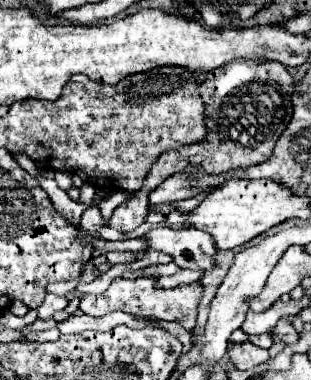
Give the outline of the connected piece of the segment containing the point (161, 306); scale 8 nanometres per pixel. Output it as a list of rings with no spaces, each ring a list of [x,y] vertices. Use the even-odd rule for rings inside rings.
[[[117,278],[117,280],[113,280],[113,284],[109,286],[109,290],[105,294],[99,294],[99,296],[97,294],[85,294],[81,298],[79,310],[83,314],[89,314],[89,316],[105,316],[113,310],[123,310],[123,312],[129,312],[129,314],[153,316],[153,318],[161,318],[161,320],[179,322],[183,328],[193,332],[199,298],[201,298],[201,284],[199,282],[181,284],[173,290],[155,290],[153,280],[147,280],[147,278],[137,278],[137,280]]]

